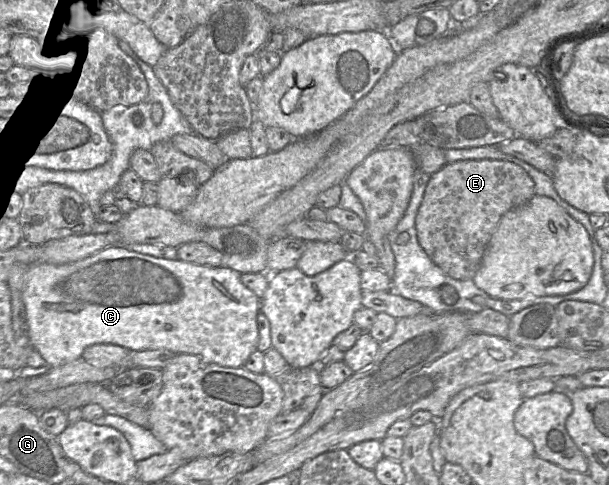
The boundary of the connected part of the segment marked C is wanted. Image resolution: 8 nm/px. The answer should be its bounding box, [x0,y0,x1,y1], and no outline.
[22,244,260,368]

